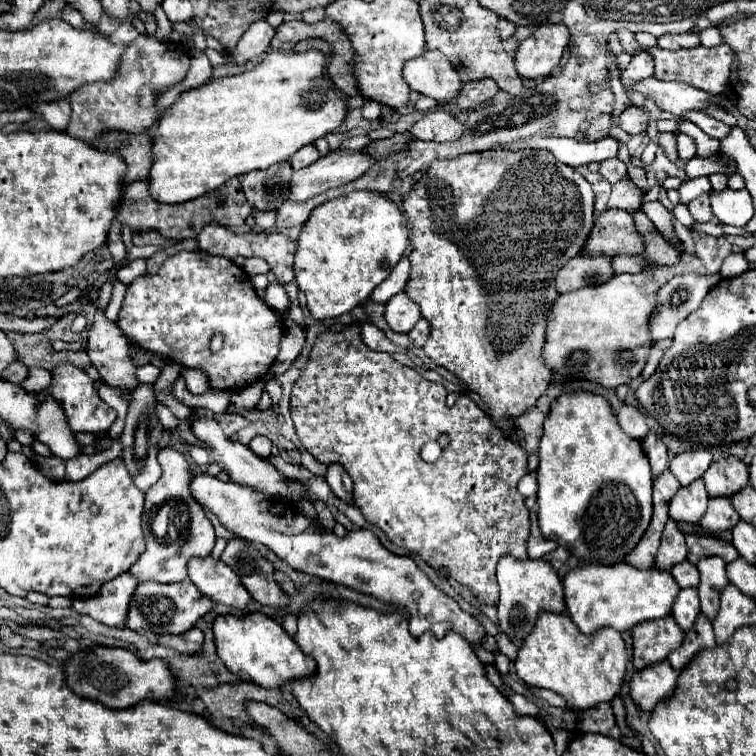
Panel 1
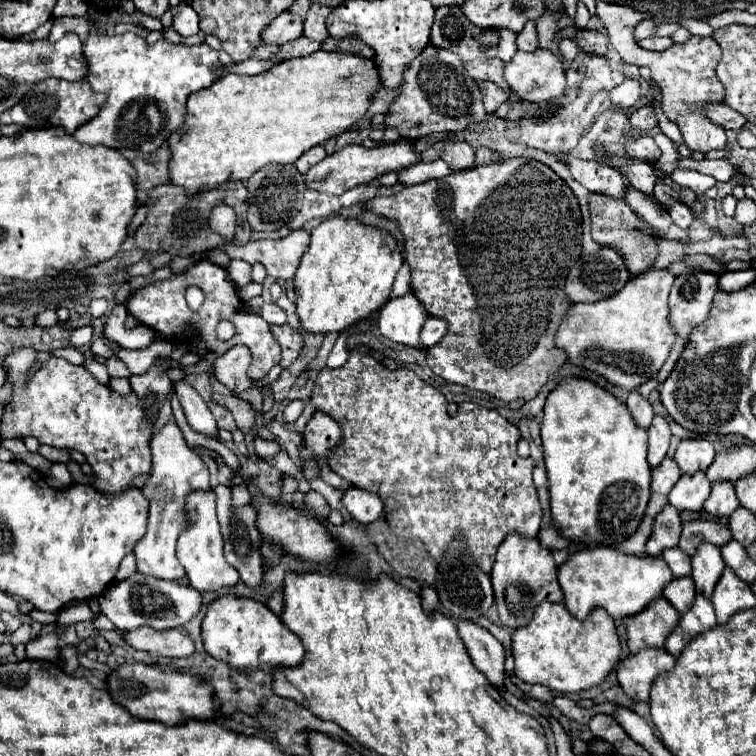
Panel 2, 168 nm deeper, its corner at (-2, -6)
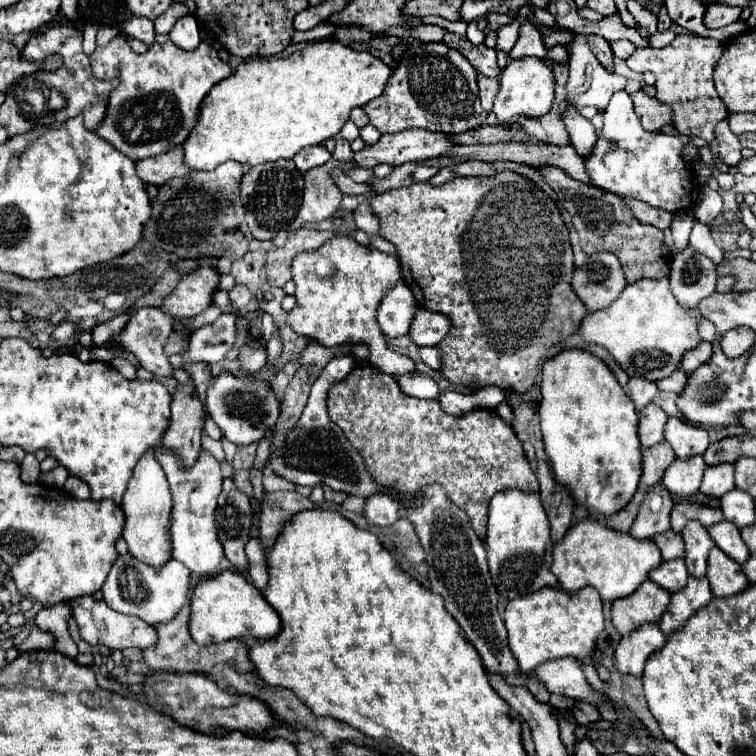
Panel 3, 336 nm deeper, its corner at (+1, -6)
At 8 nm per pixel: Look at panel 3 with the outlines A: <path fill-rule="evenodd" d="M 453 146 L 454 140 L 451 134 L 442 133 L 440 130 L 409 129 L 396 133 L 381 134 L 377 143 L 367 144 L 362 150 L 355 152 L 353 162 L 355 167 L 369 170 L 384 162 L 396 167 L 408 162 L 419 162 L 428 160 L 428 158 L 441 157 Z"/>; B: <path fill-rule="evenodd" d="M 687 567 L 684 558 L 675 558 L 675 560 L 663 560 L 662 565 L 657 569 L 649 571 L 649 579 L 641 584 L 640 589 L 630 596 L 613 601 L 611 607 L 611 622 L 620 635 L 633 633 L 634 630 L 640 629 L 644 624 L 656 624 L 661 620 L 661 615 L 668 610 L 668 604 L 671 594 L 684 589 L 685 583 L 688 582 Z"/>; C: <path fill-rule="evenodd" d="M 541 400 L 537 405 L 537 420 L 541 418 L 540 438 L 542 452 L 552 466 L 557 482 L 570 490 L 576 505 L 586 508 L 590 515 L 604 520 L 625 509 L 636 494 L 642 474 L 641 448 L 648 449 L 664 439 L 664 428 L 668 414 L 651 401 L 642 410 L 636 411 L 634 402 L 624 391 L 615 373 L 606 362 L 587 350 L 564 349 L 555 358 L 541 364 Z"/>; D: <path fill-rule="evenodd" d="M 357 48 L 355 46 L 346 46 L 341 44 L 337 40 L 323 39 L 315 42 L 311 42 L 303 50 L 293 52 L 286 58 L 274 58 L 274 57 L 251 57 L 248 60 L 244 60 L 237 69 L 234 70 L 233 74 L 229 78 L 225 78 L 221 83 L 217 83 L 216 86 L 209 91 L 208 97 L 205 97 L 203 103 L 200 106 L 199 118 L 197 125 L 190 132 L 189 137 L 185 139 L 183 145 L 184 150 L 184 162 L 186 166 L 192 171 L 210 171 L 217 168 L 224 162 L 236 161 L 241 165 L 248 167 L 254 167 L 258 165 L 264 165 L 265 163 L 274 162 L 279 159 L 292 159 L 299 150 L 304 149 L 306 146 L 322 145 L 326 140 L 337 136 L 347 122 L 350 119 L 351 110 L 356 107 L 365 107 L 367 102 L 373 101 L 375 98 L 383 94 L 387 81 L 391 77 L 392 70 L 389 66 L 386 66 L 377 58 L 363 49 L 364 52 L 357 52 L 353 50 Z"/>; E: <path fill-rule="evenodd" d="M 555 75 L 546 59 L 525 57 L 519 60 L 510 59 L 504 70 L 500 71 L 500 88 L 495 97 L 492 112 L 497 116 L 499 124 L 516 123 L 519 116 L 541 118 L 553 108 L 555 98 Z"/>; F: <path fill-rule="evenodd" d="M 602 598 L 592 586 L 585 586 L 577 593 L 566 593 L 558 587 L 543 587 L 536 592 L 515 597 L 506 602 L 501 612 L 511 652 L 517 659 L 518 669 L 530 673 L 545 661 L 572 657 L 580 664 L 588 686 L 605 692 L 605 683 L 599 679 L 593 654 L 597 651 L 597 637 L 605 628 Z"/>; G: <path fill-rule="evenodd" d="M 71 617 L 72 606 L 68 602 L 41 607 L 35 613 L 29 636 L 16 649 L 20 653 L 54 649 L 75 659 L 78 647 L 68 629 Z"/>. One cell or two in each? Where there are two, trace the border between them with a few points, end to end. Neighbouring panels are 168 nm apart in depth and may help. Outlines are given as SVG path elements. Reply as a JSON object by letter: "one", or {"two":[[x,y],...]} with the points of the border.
{"A":"one","B":{"two":[[649,579],[655,581],[671,593]]},"C":{"two":[[637,411],[636,434],[638,442],[642,446]]},"D":"one","E":"one","F":"one","G":{"two":[[33,623],[40,629],[49,631],[54,636],[54,649]]}}

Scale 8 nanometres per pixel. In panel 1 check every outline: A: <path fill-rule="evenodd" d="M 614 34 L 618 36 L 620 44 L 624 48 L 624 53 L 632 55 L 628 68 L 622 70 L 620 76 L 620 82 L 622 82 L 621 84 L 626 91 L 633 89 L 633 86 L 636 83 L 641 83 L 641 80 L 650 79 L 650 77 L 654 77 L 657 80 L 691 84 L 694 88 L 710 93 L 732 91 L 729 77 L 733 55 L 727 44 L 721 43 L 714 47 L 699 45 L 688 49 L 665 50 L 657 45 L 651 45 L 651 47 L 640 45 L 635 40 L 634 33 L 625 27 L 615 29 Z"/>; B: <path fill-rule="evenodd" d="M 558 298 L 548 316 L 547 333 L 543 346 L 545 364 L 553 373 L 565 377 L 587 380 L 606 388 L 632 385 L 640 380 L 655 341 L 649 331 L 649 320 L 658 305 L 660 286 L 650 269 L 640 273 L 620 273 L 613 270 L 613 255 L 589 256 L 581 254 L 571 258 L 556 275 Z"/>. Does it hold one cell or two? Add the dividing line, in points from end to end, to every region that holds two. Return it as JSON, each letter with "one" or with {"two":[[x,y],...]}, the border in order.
{"A":{"two":[[632,55],[642,50],[646,52],[653,62],[653,76]]},"B":{"two":[[615,275],[607,282],[596,286],[585,286],[559,294]]}}

